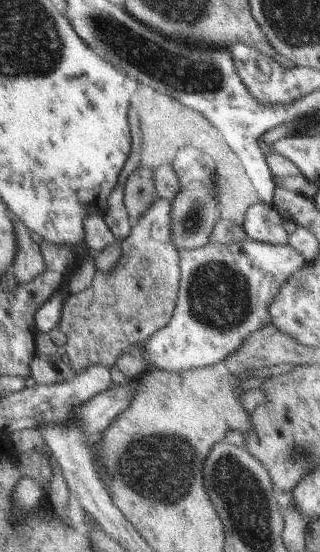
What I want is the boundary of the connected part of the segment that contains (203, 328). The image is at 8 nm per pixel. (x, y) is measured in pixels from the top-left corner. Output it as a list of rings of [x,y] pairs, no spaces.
[[[251,237],[234,244],[211,242],[196,250],[181,250],[182,276],[177,309],[163,329],[150,337],[147,343],[141,343],[141,350],[146,351],[151,370],[196,371],[216,366],[229,355],[237,353],[253,333],[263,330],[272,322],[273,302],[280,294],[281,288],[288,283],[291,274],[303,265],[304,257],[295,248],[258,242]]]

